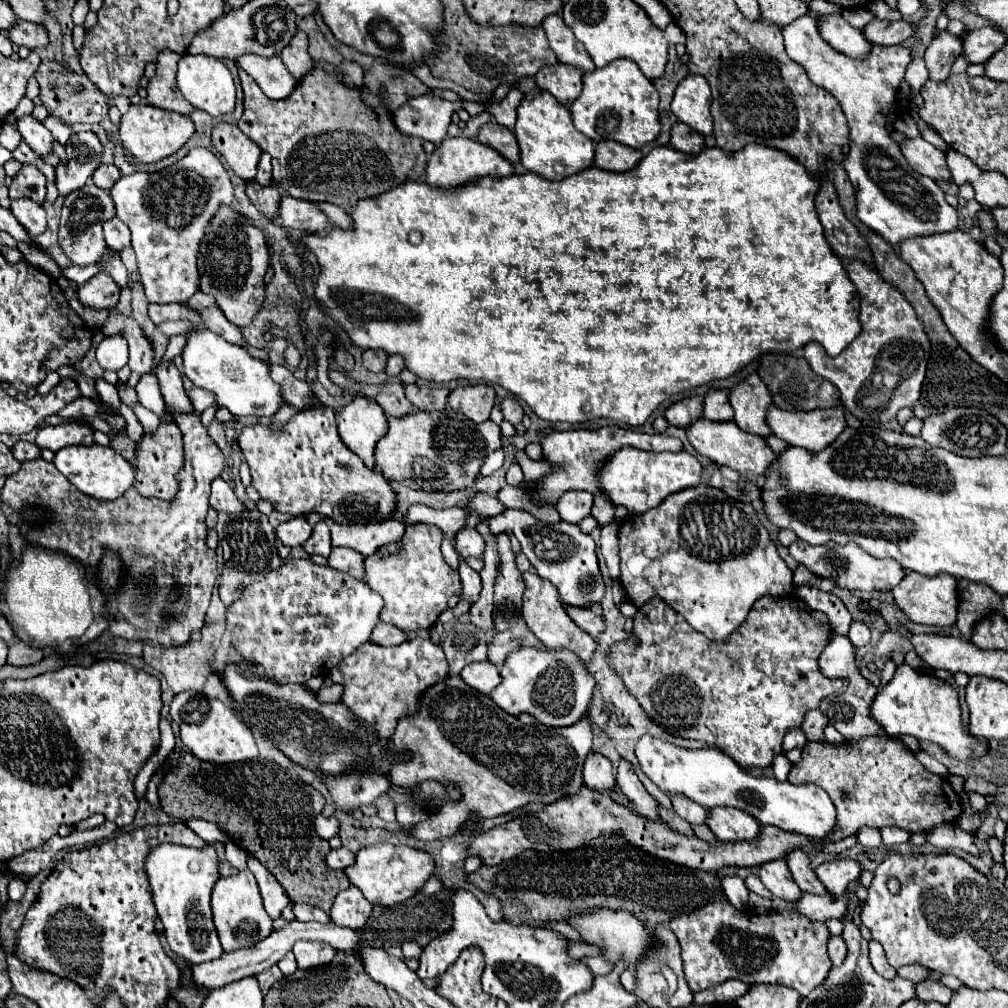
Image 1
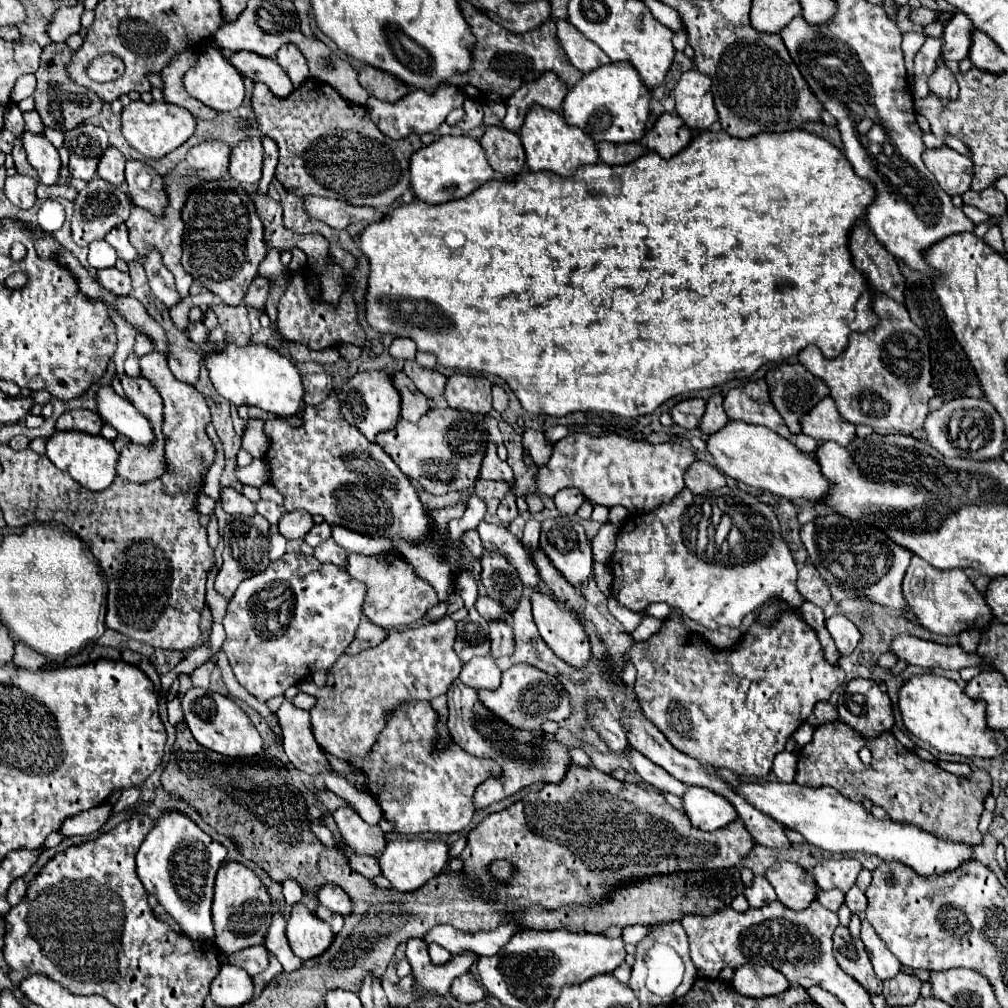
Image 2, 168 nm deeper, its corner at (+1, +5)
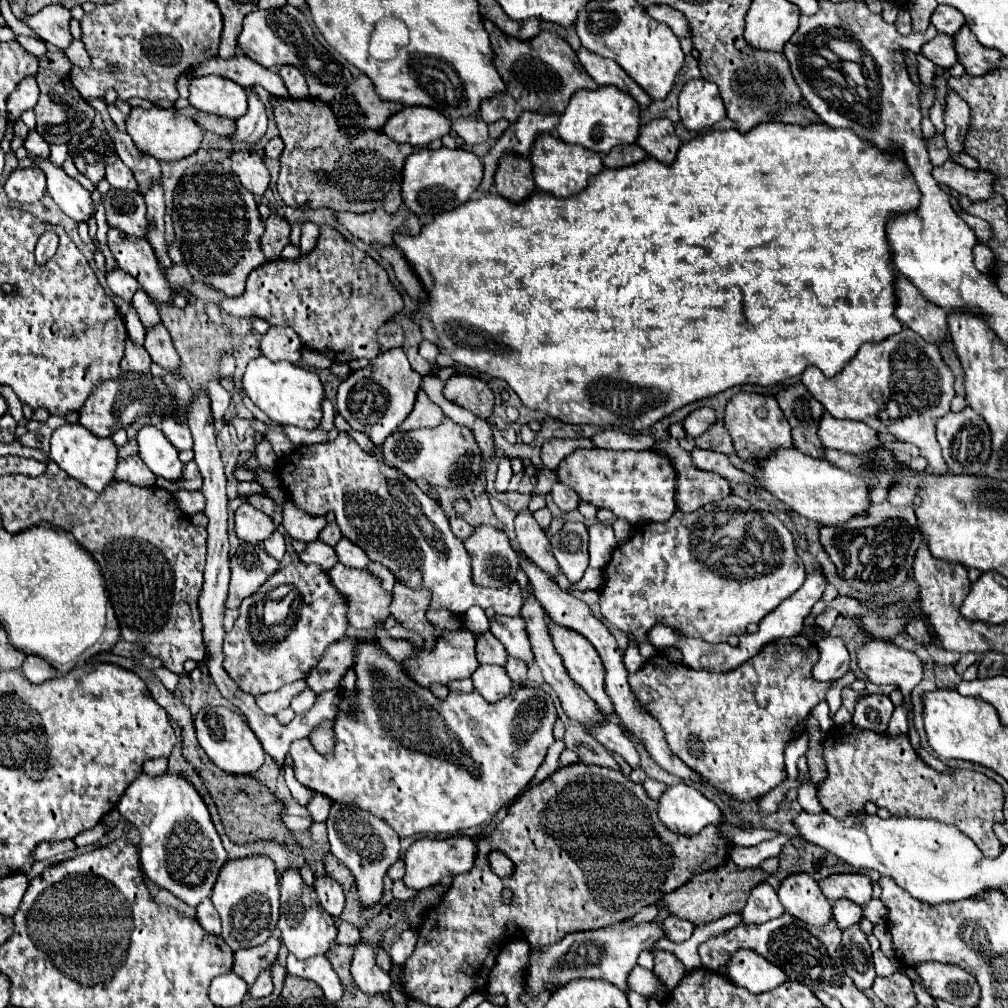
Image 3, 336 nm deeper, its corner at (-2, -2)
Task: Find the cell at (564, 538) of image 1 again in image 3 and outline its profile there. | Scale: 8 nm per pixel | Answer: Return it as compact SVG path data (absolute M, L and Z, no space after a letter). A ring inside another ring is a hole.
M565 522L563 528L551 538L551 548L561 566L561 572L571 582L579 582L589 566L587 544L589 534L583 522Z

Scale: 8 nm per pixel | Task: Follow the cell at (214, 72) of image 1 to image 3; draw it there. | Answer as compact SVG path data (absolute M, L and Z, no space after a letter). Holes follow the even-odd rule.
M201 76L191 80L189 104L201 112L237 120L247 112L247 94L223 76Z

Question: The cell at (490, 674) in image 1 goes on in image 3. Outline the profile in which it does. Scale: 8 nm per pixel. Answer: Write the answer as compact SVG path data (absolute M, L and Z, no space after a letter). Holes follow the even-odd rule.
M479 666L473 672L471 680L473 680L475 690L487 702L499 702L511 692L511 680L501 666Z

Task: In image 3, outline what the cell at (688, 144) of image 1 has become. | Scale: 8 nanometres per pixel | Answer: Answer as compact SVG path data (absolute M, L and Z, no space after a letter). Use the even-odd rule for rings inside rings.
M657 118L657 120L651 120L649 124L645 124L641 128L637 144L651 158L669 166L669 164L673 164L673 160L679 152L681 138L677 136L675 124L669 118Z

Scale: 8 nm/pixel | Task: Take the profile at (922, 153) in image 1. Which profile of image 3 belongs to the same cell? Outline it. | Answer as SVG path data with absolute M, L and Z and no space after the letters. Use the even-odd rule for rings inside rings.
M951 160L933 168L933 178L943 186L971 200L987 200L993 194L993 174L985 170L967 170Z

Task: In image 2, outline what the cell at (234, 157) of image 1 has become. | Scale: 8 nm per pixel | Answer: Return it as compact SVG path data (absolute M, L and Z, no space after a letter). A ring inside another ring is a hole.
M256 137L232 147L230 175L240 183L258 183L262 177L262 143Z

